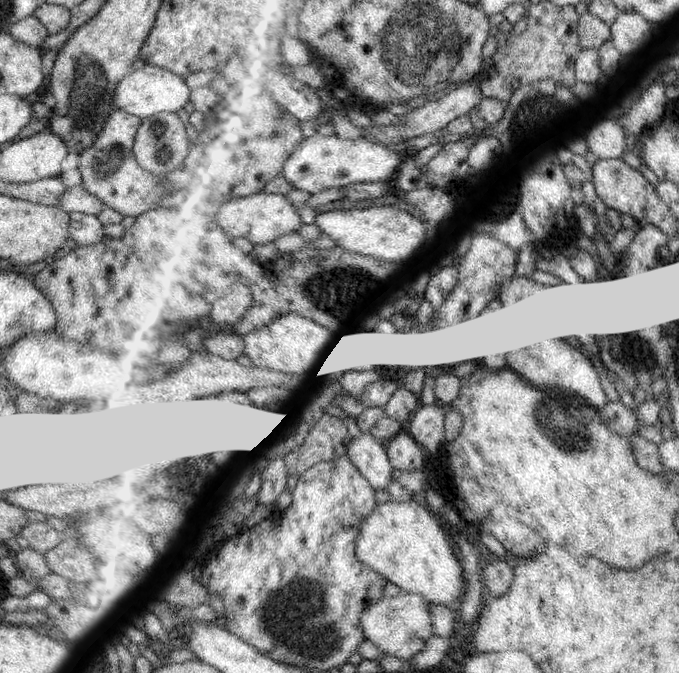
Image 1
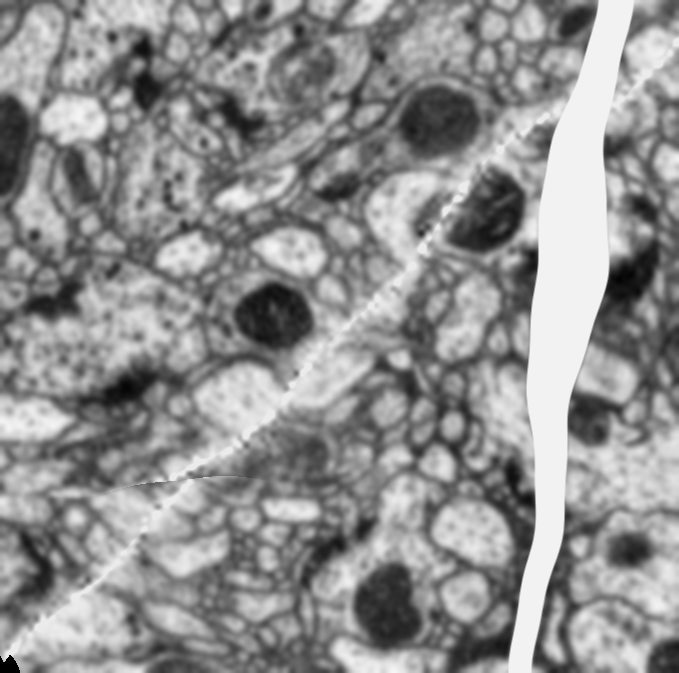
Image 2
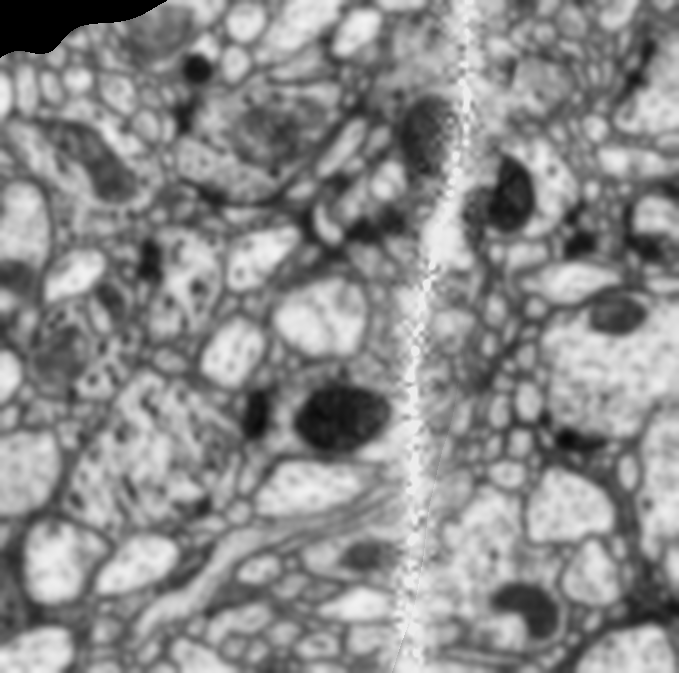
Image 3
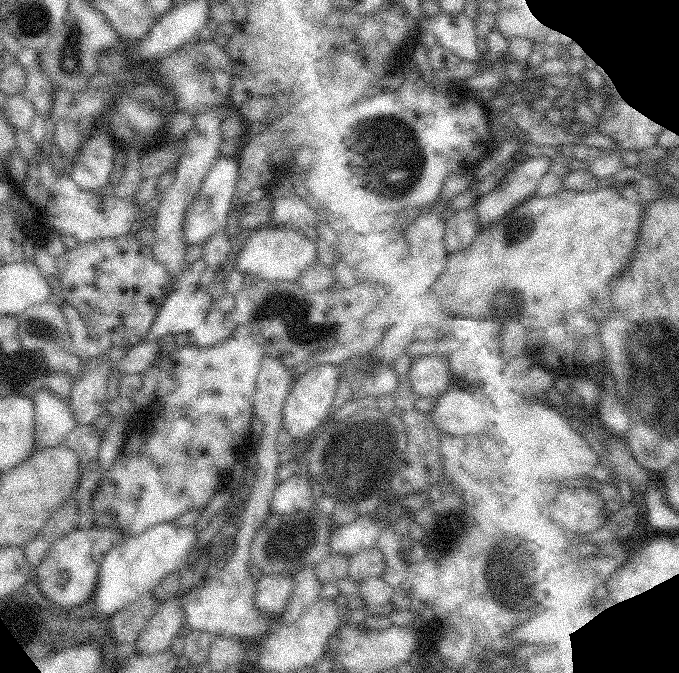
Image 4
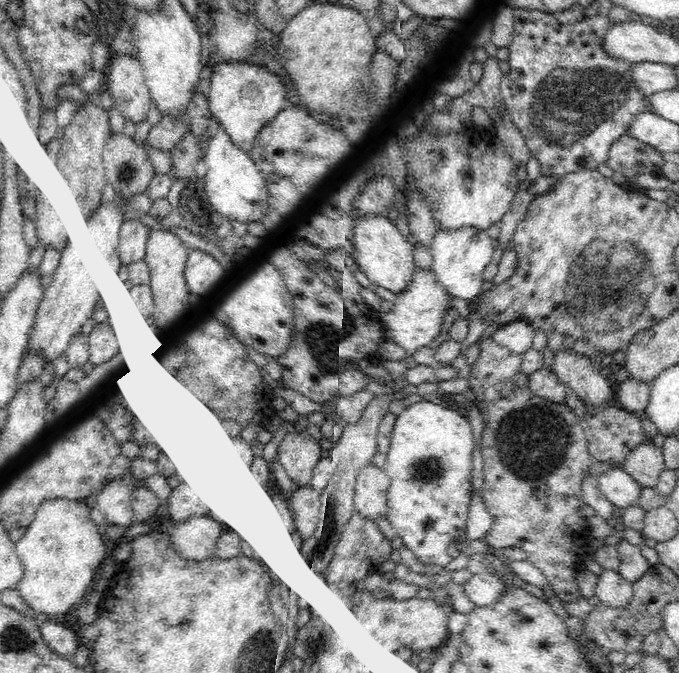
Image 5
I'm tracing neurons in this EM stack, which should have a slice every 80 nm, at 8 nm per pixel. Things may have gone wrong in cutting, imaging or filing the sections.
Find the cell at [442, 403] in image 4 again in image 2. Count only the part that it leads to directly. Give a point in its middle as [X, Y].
[439, 461]

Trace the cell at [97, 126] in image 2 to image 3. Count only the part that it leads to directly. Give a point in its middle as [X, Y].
[75, 273]

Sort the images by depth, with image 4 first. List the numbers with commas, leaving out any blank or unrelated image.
4, 2, 1, 3, 5

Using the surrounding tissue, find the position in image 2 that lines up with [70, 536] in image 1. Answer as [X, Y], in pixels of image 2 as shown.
[103, 514]

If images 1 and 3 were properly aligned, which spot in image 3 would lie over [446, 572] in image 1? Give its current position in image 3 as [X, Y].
[589, 503]

